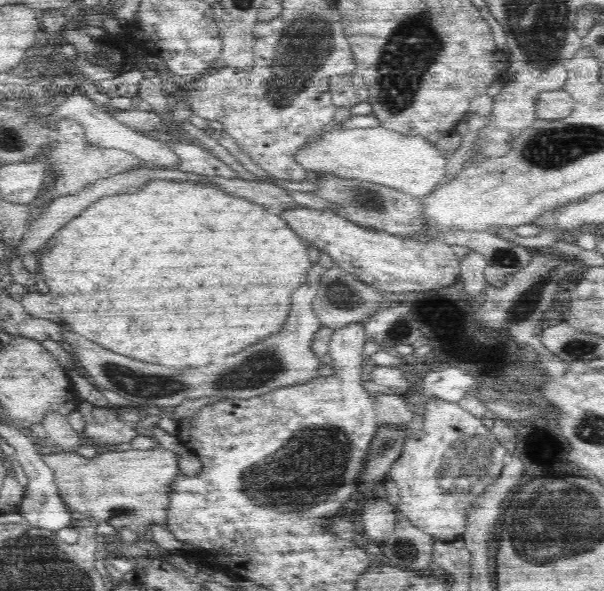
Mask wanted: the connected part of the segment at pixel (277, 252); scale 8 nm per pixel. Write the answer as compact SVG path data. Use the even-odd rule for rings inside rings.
M159 179L144 184L142 190L138 190L138 192L104 196L100 200L96 200L94 204L90 204L86 210L82 210L76 218L72 218L70 222L66 223L66 226L60 228L50 238L44 248L37 253L38 274L41 280L46 282L48 292L54 294L58 306L62 308L62 314L92 314L90 316L92 322L88 322L88 320L68 322L70 326L74 326L74 330L78 330L78 334L86 334L88 340L92 340L112 352L130 356L134 360L162 364L162 366L170 366L170 368L186 368L186 366L206 366L216 356L238 354L246 346L252 346L252 344L260 342L262 338L268 338L270 334L278 334L282 330L282 326L286 324L286 318L288 318L292 292L306 282L308 270L313 266L308 258L308 244L288 226L285 220L281 219L280 215L274 216L244 198L228 196L212 186L213 184L209 183ZM190 290L204 290L204 294L222 294L222 296L168 296L168 294L190 294Z

